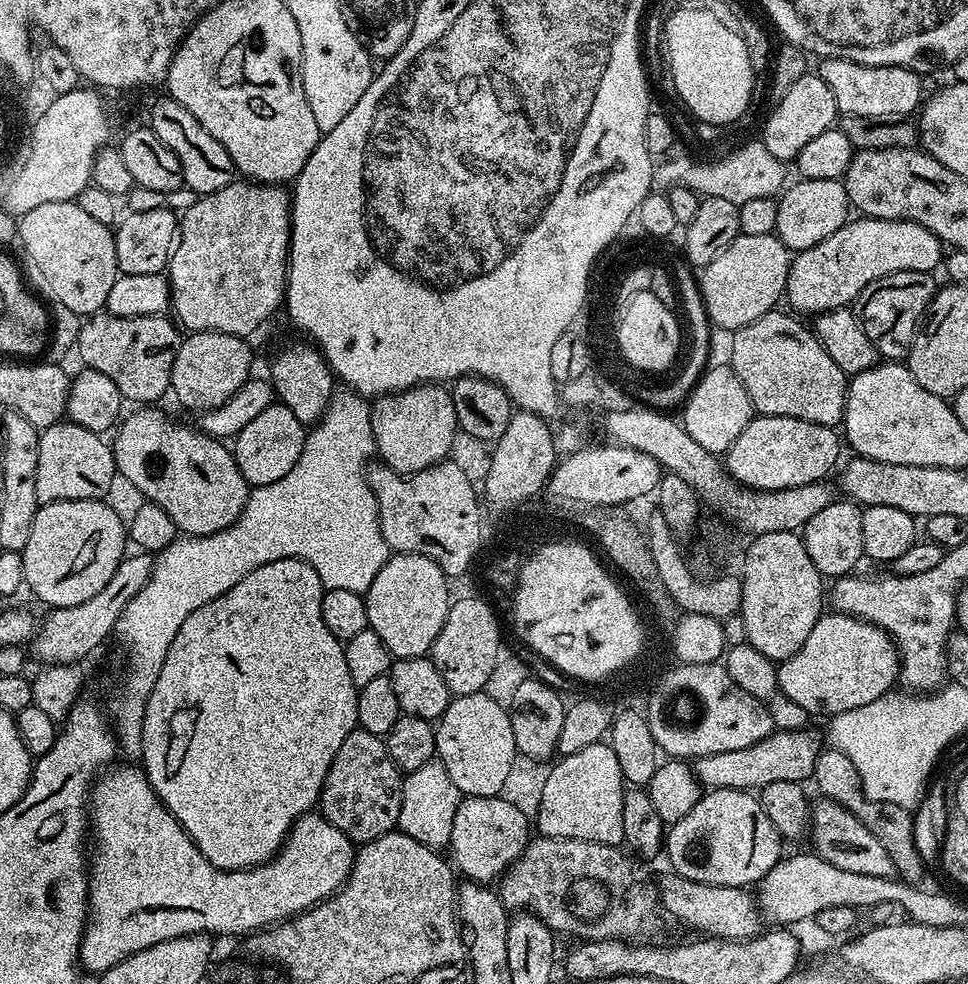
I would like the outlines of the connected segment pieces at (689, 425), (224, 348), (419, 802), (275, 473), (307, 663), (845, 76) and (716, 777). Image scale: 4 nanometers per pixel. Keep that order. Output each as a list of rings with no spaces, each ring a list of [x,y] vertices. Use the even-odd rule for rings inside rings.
[[[727,363],[712,367],[705,367],[701,372],[700,380],[682,405],[682,428],[690,434],[690,438],[694,438],[694,442],[698,442],[698,446],[702,446],[702,450],[724,454],[730,446],[734,446],[734,438],[746,430],[754,409],[746,394],[746,386],[742,386],[732,367]]]
[[[194,332],[185,335],[180,341],[180,349],[174,358],[174,370],[172,371],[171,395],[176,395],[176,400],[184,408],[189,408],[195,414],[203,414],[222,406],[230,394],[238,391],[247,380],[248,372],[252,368],[252,352],[248,349],[249,341],[243,336],[231,336],[221,332]]]
[[[438,758],[426,762],[426,766],[418,766],[418,770],[407,773],[400,786],[400,822],[399,831],[405,832],[414,842],[422,842],[422,846],[437,850],[447,849],[450,845],[450,834],[454,830],[454,814],[458,814],[458,806],[462,793],[458,786],[446,774],[446,766]]]
[[[273,402],[269,408],[262,410],[254,422],[246,422],[243,430],[234,437],[234,455],[238,470],[248,479],[249,485],[278,482],[294,462],[298,462],[298,454],[304,449],[305,425],[290,414],[290,410],[279,402]]]
[[[294,558],[266,562],[266,566],[250,570],[250,574],[246,574],[246,578],[238,582],[238,586],[230,586],[226,594],[214,598],[214,602],[206,602],[206,606],[194,610],[194,614],[190,614],[190,618],[182,622],[182,630],[178,630],[166,654],[166,662],[162,662],[158,682],[154,682],[154,690],[146,702],[142,742],[139,746],[139,751],[144,752],[144,774],[166,810],[170,810],[170,814],[178,818],[198,850],[202,850],[210,863],[227,872],[257,868],[280,851],[296,819],[309,815],[317,807],[320,791],[330,770],[330,762],[334,762],[334,754],[338,754],[342,742],[346,742],[346,734],[358,727],[358,689],[354,686],[350,669],[346,666],[344,644],[334,634],[330,634],[330,630],[326,630],[326,622],[322,622],[322,598],[325,591],[325,586],[315,570],[306,562]]]
[[[829,56],[819,62],[821,64],[818,75],[822,82],[826,82],[826,86],[830,86],[830,94],[834,94],[837,113],[844,116],[861,116],[871,121],[889,122],[897,118],[911,117],[921,107],[922,97],[925,95],[924,88],[920,85],[922,76],[911,68],[866,66],[850,62],[841,56]]]
[[[808,728],[773,731],[762,742],[746,746],[746,750],[726,750],[726,754],[701,756],[695,761],[696,778],[705,789],[759,790],[770,786],[770,782],[807,781],[813,775],[816,759],[822,751],[822,740]]]

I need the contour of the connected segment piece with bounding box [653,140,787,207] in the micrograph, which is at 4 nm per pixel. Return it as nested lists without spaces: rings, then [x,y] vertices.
[[[763,141],[748,142],[730,154],[710,162],[696,162],[688,156],[678,156],[672,160],[665,159],[653,169],[653,185],[660,190],[669,190],[680,186],[700,197],[723,198],[740,207],[742,202],[751,199],[779,195],[785,187],[785,163],[774,157],[766,149]]]

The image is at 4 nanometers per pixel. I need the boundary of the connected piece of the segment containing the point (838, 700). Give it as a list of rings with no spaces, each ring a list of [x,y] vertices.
[[[829,611],[821,615],[819,622],[810,630],[810,638],[790,658],[779,661],[777,667],[778,686],[782,694],[798,703],[813,717],[831,718],[846,710],[858,710],[858,706],[866,706],[878,698],[889,695],[893,691],[892,683],[897,683],[900,674],[898,653],[881,628],[858,619],[856,616],[844,616],[840,612]]]

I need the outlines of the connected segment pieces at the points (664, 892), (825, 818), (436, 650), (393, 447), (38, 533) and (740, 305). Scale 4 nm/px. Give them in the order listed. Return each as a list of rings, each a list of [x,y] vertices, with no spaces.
[[[665,872],[665,876],[658,880],[659,907],[668,911],[674,919],[682,920],[693,928],[696,931],[693,933],[721,940],[748,940],[761,931],[762,917],[751,891],[694,882],[690,878],[682,878],[682,874],[677,872]]]
[[[818,799],[810,808],[810,836],[816,855],[821,856],[830,866],[838,866],[838,870],[851,870],[853,874],[870,874],[877,878],[892,876],[895,873],[890,854],[882,846],[879,835],[868,829],[848,809],[838,802]]]
[[[464,596],[449,603],[446,622],[432,643],[430,658],[438,666],[442,678],[446,678],[446,686],[453,697],[465,696],[485,691],[500,645],[502,638],[495,610],[476,596]]]
[[[425,382],[405,392],[391,392],[371,405],[372,429],[379,459],[401,474],[421,472],[449,455],[458,437],[452,393],[436,382]]]
[[[104,500],[41,504],[23,550],[24,583],[49,609],[90,602],[125,559],[126,520]]]
[[[743,234],[736,237],[730,246],[726,246],[717,254],[708,265],[699,269],[698,283],[700,293],[704,299],[704,309],[708,315],[709,321],[720,328],[735,330],[762,318],[762,314],[773,311],[776,304],[781,303],[784,296],[784,287],[788,281],[788,271],[792,265],[792,256],[783,242],[774,234],[754,234],[745,236]]]

